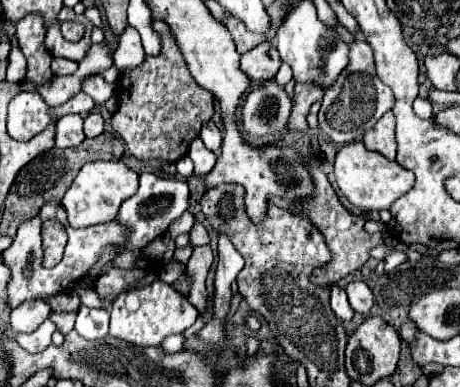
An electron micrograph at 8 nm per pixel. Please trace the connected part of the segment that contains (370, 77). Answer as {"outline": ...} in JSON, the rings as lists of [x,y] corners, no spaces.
{"outline":[[[355,41],[351,45],[351,63],[345,73],[337,79],[337,83],[325,91],[321,109],[319,109],[319,129],[327,133],[335,143],[351,143],[361,141],[363,133],[369,131],[387,111],[393,109],[395,97],[393,91],[379,81],[375,73],[375,59],[373,49],[367,41]]]}

